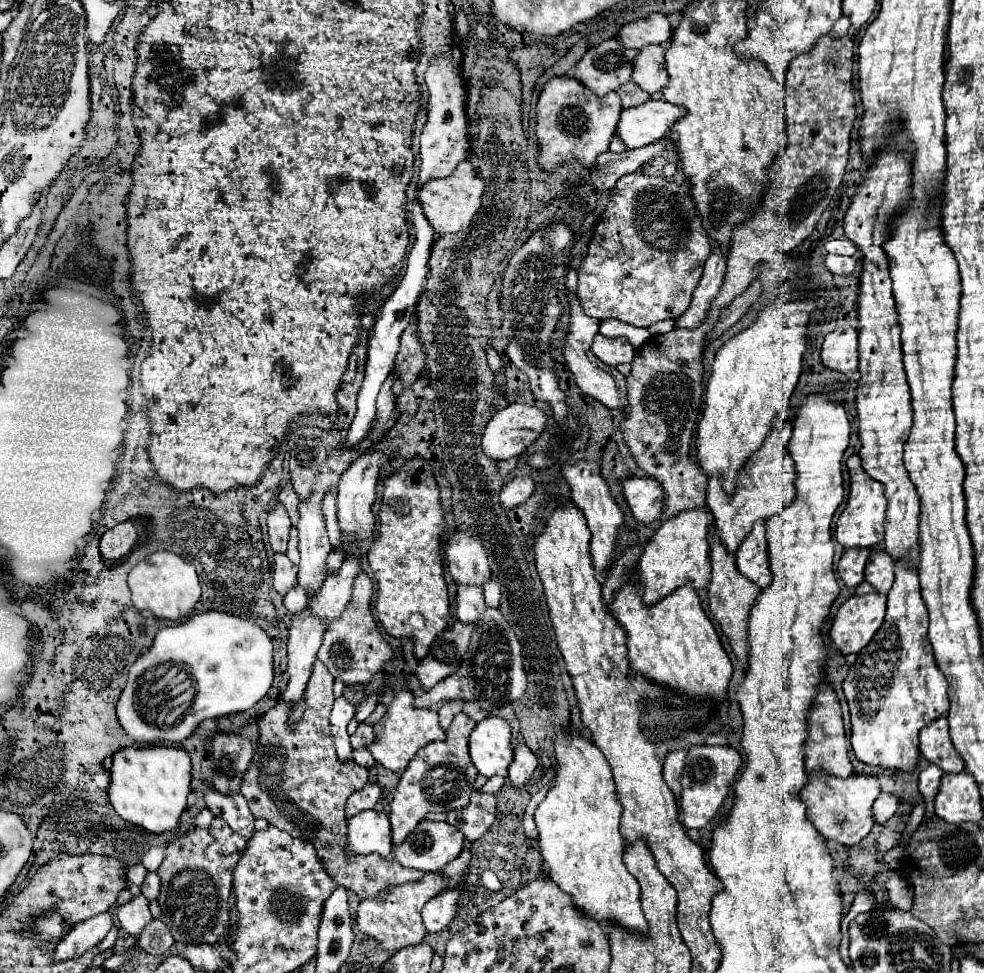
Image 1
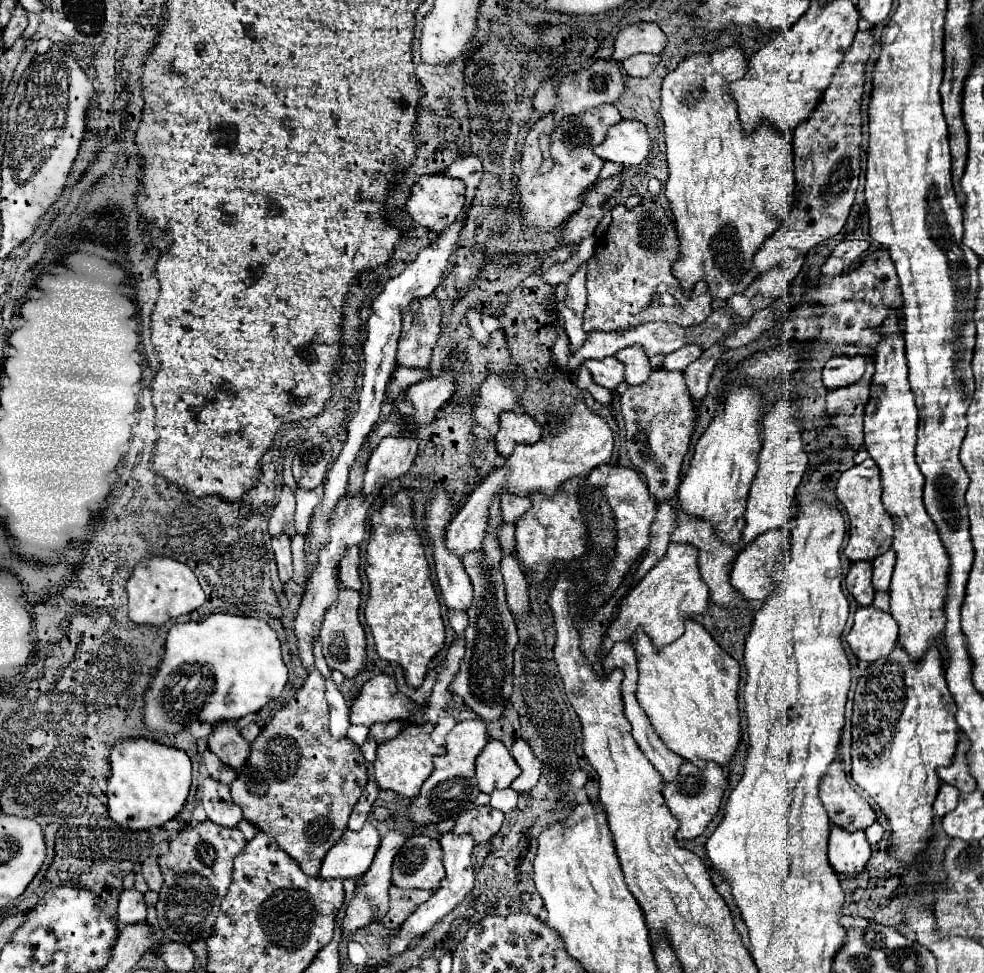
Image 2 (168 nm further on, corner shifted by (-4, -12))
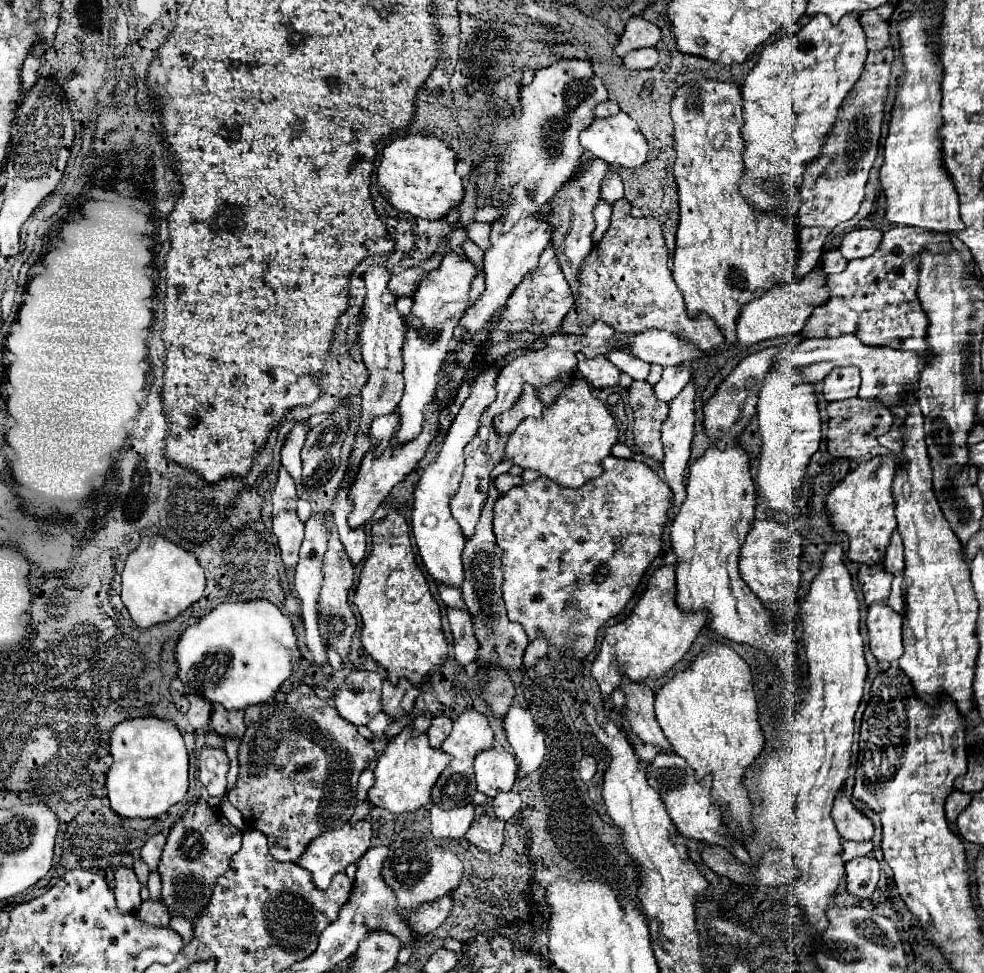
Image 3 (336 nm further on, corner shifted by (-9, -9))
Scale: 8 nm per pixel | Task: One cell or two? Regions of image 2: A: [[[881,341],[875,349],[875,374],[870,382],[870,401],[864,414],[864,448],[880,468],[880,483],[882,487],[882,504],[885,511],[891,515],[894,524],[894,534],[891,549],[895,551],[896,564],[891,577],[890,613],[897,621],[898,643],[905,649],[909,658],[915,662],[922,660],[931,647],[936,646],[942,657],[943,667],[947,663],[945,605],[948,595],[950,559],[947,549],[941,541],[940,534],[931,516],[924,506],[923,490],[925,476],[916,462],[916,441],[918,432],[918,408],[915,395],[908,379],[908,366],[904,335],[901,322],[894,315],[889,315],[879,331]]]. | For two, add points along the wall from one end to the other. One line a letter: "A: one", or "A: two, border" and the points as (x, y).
A: one

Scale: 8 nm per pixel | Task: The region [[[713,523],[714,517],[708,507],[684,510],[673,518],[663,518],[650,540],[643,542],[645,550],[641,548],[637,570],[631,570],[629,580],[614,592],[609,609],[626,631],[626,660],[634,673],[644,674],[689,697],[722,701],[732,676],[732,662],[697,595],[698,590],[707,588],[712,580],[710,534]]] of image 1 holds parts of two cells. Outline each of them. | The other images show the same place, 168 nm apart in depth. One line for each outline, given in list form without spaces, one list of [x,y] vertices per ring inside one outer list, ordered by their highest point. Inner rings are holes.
[[[693,508],[678,512],[673,518],[663,518],[660,528],[650,540],[643,542],[637,571],[643,584],[643,602],[650,605],[683,584],[693,583],[697,590],[707,588],[712,580],[711,541],[714,517],[711,510]]]
[[[631,570],[629,580],[614,592],[609,606],[610,613],[626,631],[626,660],[630,669],[689,697],[722,701],[732,676],[732,662],[719,641],[715,626],[701,607],[698,590],[693,587],[693,583],[683,584],[658,602],[647,605],[643,602],[643,588],[638,571]]]

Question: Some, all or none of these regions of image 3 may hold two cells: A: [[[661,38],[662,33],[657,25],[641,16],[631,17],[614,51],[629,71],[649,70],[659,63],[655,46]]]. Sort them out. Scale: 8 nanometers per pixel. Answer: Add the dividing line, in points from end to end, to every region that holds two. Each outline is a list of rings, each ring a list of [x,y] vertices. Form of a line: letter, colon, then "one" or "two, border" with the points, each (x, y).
A: two, border (654, 47), (636, 48), (622, 58)

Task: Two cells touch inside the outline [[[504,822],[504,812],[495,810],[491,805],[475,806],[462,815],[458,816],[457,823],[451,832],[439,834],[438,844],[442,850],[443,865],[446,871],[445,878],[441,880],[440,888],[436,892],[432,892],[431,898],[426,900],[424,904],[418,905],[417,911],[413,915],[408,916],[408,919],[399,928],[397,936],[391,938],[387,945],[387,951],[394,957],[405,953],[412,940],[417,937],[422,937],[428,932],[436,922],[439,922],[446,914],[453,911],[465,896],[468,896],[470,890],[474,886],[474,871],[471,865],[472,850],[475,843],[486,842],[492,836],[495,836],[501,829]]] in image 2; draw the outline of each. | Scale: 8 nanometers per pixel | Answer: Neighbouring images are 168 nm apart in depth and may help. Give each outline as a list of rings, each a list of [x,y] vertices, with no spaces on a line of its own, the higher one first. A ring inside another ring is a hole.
[[[491,805],[475,806],[458,816],[457,823],[452,831],[468,833],[474,842],[486,842],[495,836],[504,822],[504,812],[495,810]]]
[[[451,831],[439,834],[439,838],[436,840],[438,840],[438,844],[440,844],[442,850],[443,865],[446,871],[445,878],[441,880],[440,888],[436,892],[432,892],[431,898],[426,900],[424,904],[418,905],[417,911],[413,912],[413,915],[408,916],[408,919],[398,929],[399,934],[388,942],[387,951],[392,957],[405,953],[412,940],[425,935],[436,922],[439,922],[446,914],[453,911],[453,908],[456,908],[465,899],[465,896],[468,896],[474,886],[474,871],[473,865],[471,865],[471,856],[476,842],[474,842],[473,837],[468,833],[460,833],[458,835]]]

